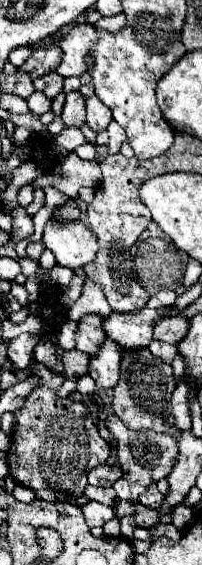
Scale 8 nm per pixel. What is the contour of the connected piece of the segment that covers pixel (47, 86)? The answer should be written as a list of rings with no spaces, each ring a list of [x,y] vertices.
[[[56,70],[50,72],[50,74],[44,74],[42,78],[34,80],[34,88],[46,92],[48,98],[54,98],[62,90],[62,76],[58,76]]]

